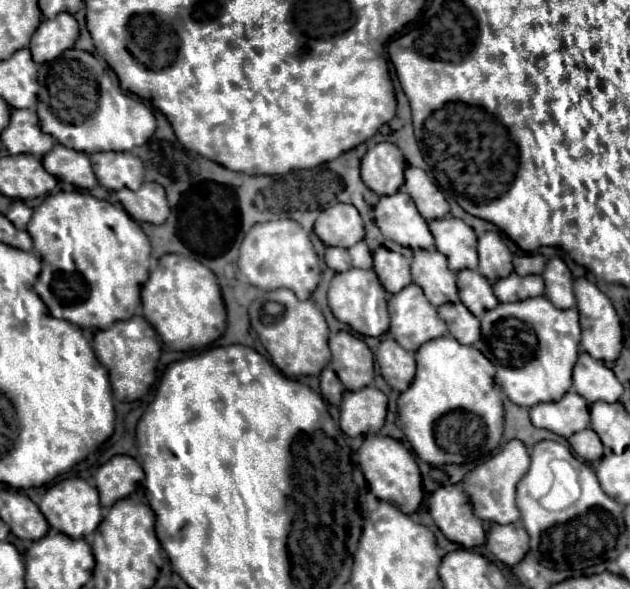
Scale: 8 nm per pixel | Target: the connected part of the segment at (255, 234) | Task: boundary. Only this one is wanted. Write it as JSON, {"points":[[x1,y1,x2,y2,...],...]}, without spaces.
{"points":[[288,218,270,220,270,222,252,226,252,230,246,234,246,238,240,246,238,268,252,286,256,286,260,290,288,288,300,300,310,298,310,294,314,292,314,288,318,286,320,276,322,276,320,260,308,238,308,232,298,222,288,220]]}

